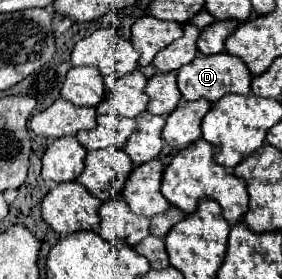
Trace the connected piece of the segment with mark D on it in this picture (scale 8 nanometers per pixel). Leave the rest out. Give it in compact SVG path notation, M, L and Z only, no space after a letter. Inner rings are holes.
M222 52L222 54L214 54L214 56L198 54L190 64L186 64L186 68L178 70L176 80L178 80L178 90L180 90L184 100L206 98L210 102L218 102L226 94L248 96L252 74L250 74L250 70L246 68L246 64L242 60L230 56L228 52Z

